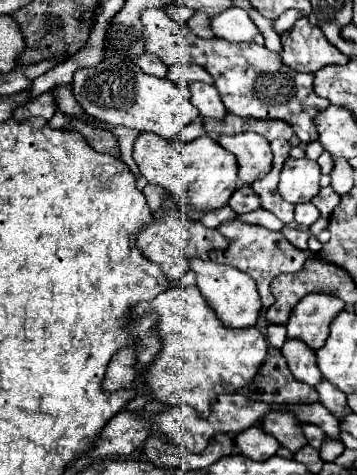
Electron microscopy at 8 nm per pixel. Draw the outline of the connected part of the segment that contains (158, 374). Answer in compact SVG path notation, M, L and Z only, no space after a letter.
M170 287L156 295L154 301L136 305L134 313L142 315L150 309L158 311L158 335L164 343L156 361L142 375L146 391L152 391L154 399L168 407L190 405L198 409L202 417L210 417L212 401L218 395L238 393L238 389L248 385L254 375L260 373L268 353L264 335L256 327L228 329L218 323L198 287Z

